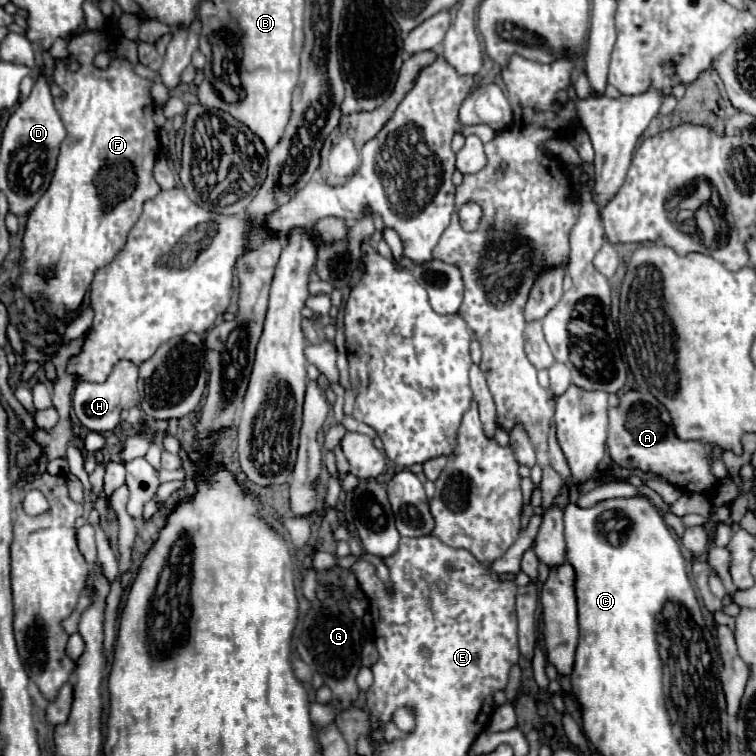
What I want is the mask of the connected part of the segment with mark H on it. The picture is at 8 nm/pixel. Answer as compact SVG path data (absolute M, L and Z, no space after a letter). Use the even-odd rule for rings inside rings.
M118 361L116 367L112 369L110 377L104 383L88 383L88 381L78 381L74 395L72 395L72 409L78 417L78 421L96 433L106 433L112 431L120 425L120 411L130 409L138 405L140 395L136 387L138 379L138 367L132 365L132 361Z

